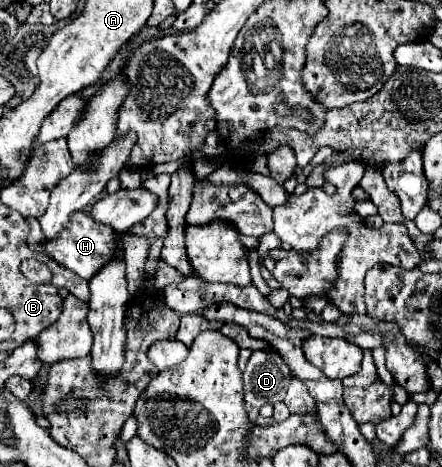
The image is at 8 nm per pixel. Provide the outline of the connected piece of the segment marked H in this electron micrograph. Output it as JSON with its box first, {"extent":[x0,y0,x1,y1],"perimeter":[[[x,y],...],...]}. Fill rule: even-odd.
{"extent":[43,211,119,279],"perimeter":[[[77,211],[71,215],[67,227],[55,239],[43,241],[43,247],[45,247],[45,253],[51,259],[55,259],[59,265],[65,265],[67,269],[71,269],[73,273],[77,273],[83,279],[91,279],[91,275],[95,275],[95,271],[99,271],[99,267],[103,267],[107,263],[107,259],[113,257],[117,241],[119,241],[119,235],[115,235],[115,231],[111,231],[111,227],[97,223],[91,215],[87,215],[83,211]]]}

